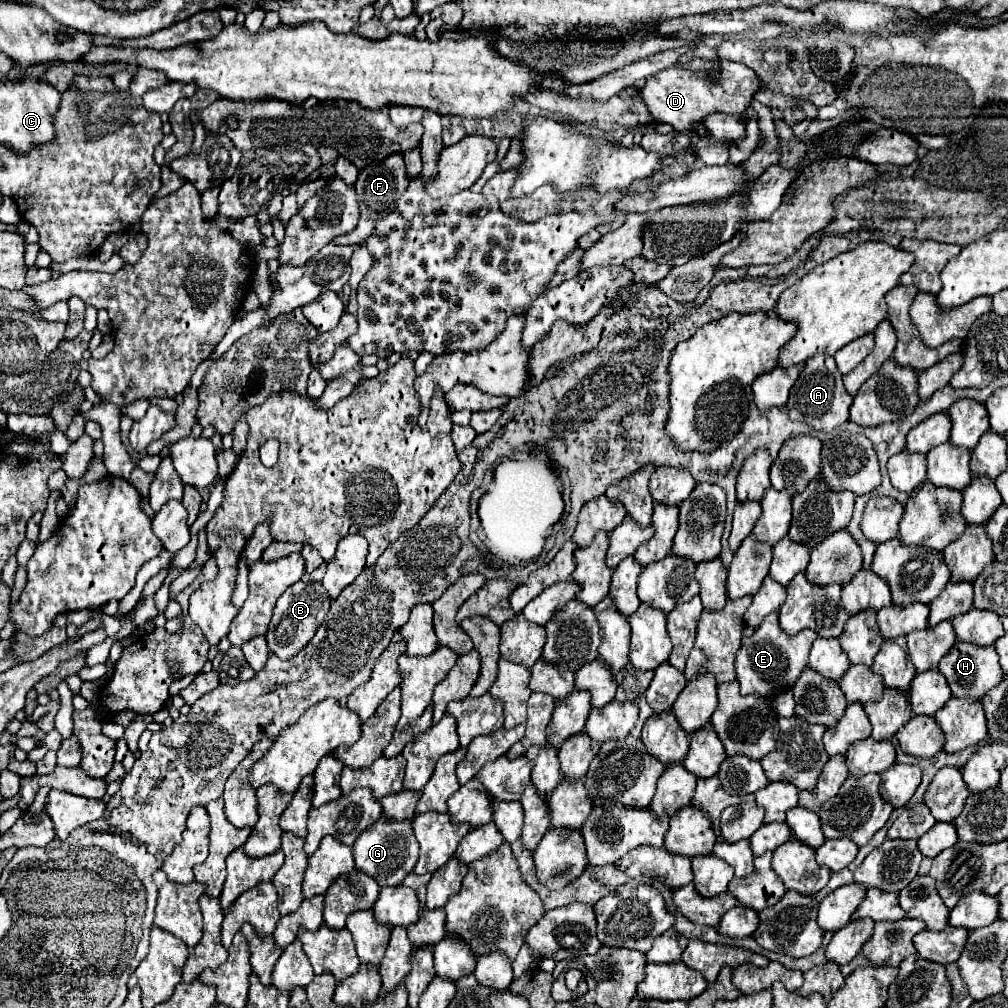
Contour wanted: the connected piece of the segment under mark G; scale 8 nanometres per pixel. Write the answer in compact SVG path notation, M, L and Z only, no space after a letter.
M381 817L369 829L365 829L353 843L353 857L355 857L357 869L361 869L369 877L373 877L381 887L395 887L395 885L403 883L403 879L413 871L413 867L419 859L417 857L419 845L413 835L411 823L413 823L413 819L387 821L385 817Z

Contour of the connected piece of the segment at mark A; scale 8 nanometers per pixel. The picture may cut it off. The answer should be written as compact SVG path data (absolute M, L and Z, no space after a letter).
M817 355L807 361L797 383L793 385L787 401L787 409L793 421L807 423L815 431L831 431L849 419L851 403L853 403L853 397L843 387L841 373L837 371L835 359L831 355Z

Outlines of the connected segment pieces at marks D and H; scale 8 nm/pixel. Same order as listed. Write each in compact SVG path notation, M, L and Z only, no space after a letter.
M693 57L691 63L675 65L671 69L665 69L645 81L645 85L639 91L639 97L647 105L649 113L657 124L666 123L676 131L691 131L695 121L701 121L701 117L707 117L709 113L733 113L743 115L749 107L753 93L759 89L757 75L745 67L743 63L719 59L717 77L711 77L713 61Z
M957 641L953 645L953 649L939 661L939 671L945 675L953 697L969 697L969 699L981 699L987 691L991 691L993 687L997 687L1003 679L1003 671L999 665L999 657L995 647L977 647L973 643L965 643L965 641Z

